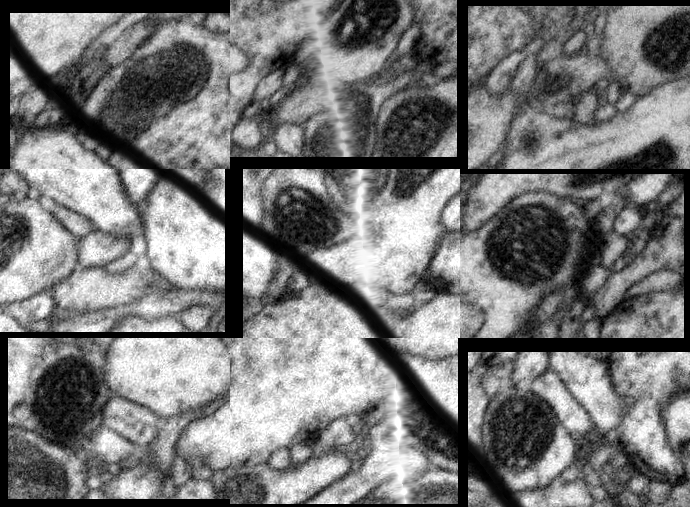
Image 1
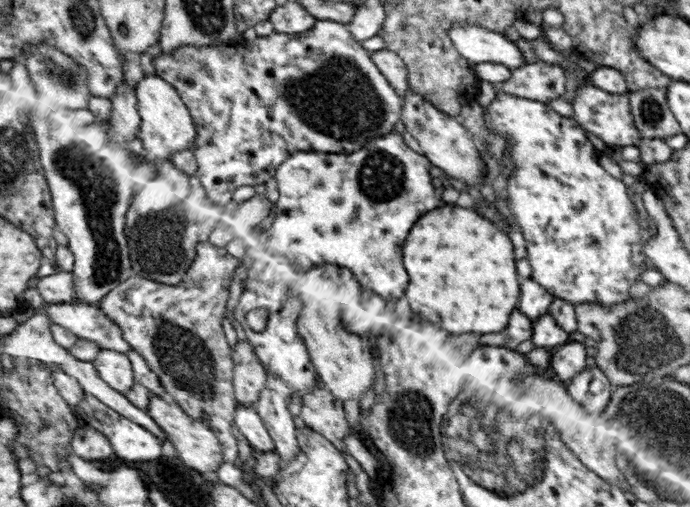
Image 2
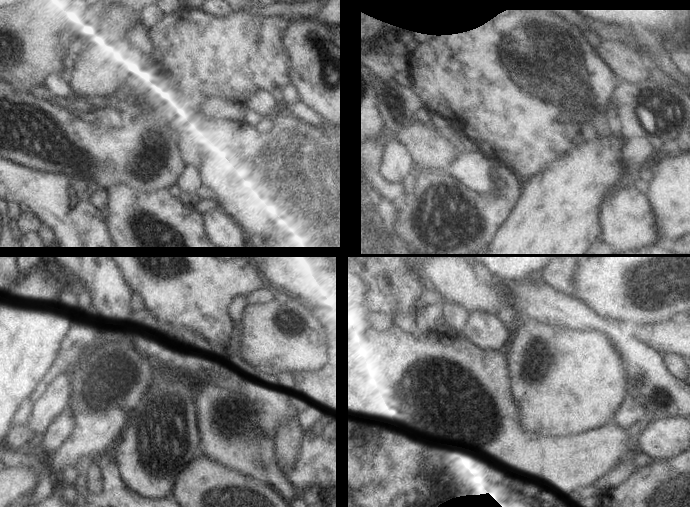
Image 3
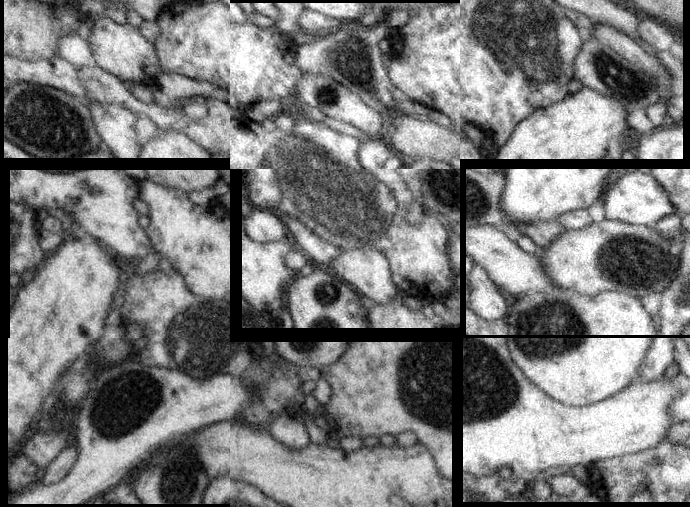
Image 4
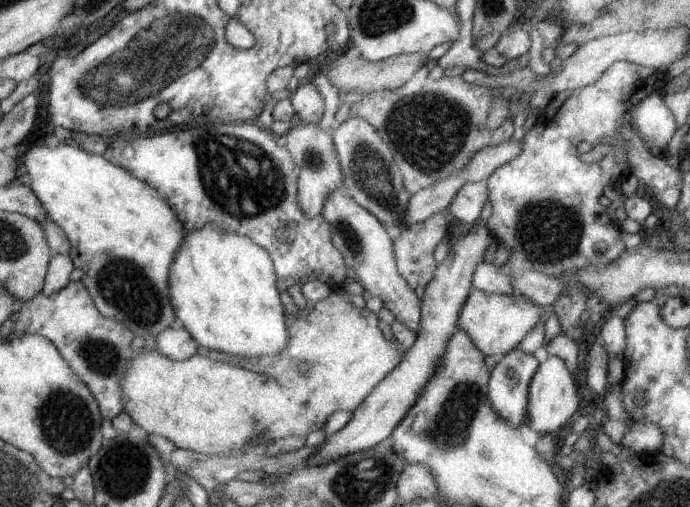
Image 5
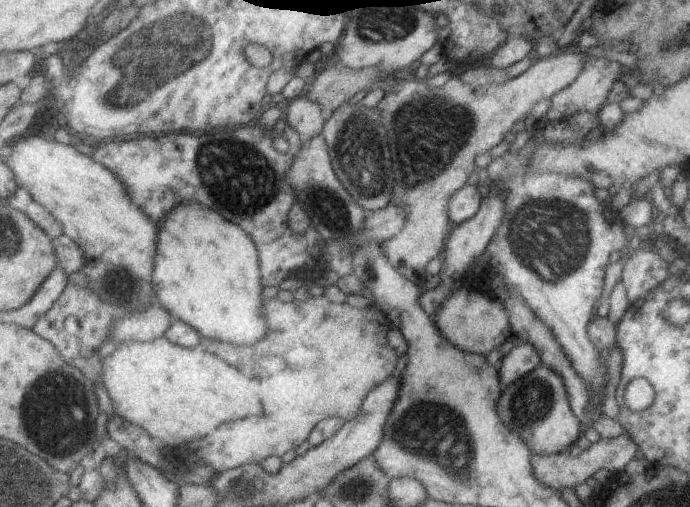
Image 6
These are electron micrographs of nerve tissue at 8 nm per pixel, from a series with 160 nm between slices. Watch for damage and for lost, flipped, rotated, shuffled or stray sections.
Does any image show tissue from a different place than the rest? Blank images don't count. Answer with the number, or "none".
2

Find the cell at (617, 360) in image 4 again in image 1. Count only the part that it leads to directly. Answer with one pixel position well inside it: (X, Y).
(168, 365)

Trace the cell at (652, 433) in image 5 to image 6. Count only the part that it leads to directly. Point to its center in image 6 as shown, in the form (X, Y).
(555, 471)

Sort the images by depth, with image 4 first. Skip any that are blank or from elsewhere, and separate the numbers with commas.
4, 3, 1, 6, 5

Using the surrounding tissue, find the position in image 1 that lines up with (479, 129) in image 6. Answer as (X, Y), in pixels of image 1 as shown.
(477, 135)

